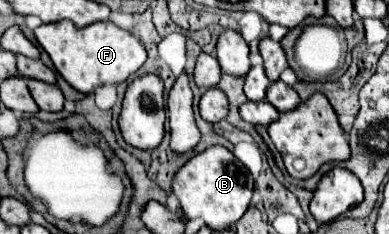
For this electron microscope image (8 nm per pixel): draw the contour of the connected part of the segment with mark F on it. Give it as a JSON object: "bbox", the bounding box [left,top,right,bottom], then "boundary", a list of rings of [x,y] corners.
{"bbox":[35,21,147,95],"boundary":[[[57,21],[37,27],[35,37],[51,57],[57,73],[73,89],[85,95],[93,93],[95,87],[99,85],[107,85],[107,83],[117,85],[127,81],[147,59],[141,41],[133,33],[119,29],[111,21],[99,21],[95,25],[87,25],[85,29],[77,29],[71,21]]]}

